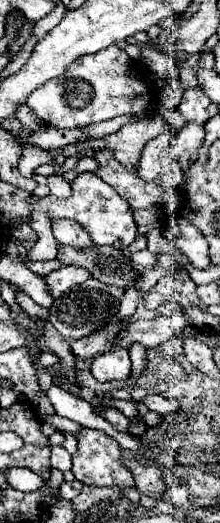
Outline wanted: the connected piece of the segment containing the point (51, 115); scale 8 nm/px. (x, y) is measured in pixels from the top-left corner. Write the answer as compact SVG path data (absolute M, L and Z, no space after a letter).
M115 44L95 54L77 58L65 74L49 80L27 98L27 106L51 128L79 128L95 122L111 120L123 114L139 114L145 118L155 100L155 92L147 88L145 80L137 76L129 56Z

